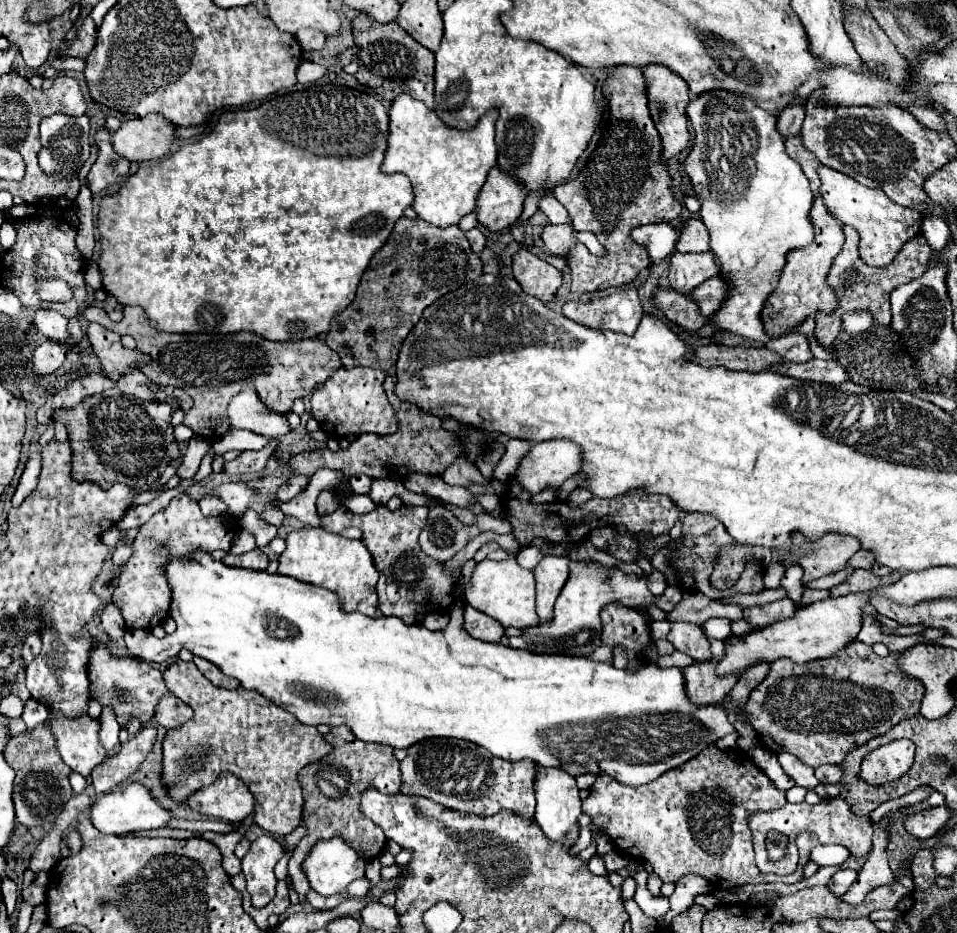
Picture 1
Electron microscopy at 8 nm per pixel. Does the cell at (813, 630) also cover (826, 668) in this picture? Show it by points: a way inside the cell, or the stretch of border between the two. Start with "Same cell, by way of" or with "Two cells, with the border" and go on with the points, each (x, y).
Two cells, with the border (769, 664), (783, 658), (793, 661), (793, 664), (804, 664), (816, 659), (832, 657), (833, 654), (841, 651), (848, 643), (856, 639)

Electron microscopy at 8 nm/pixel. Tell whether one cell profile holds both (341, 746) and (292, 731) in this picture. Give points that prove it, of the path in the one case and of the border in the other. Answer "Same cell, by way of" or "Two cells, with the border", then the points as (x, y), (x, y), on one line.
Two cells, with the border (302, 818), (303, 793), (297, 776), (300, 769), (330, 754), (331, 745), (324, 739), (323, 735)

